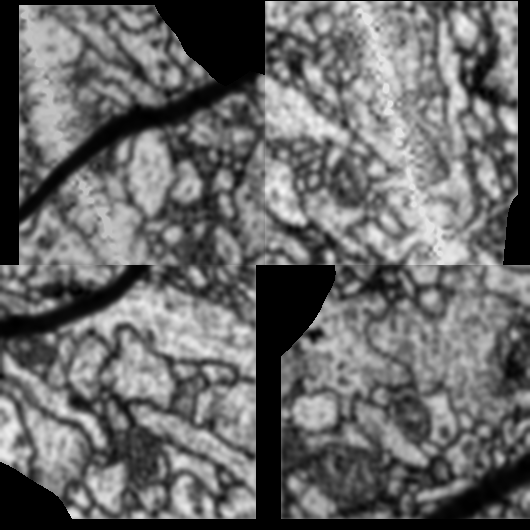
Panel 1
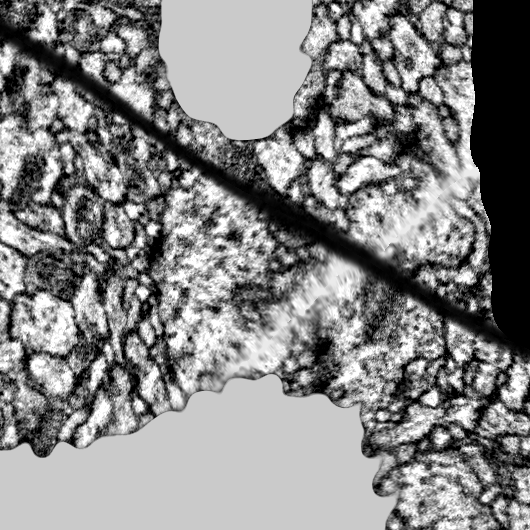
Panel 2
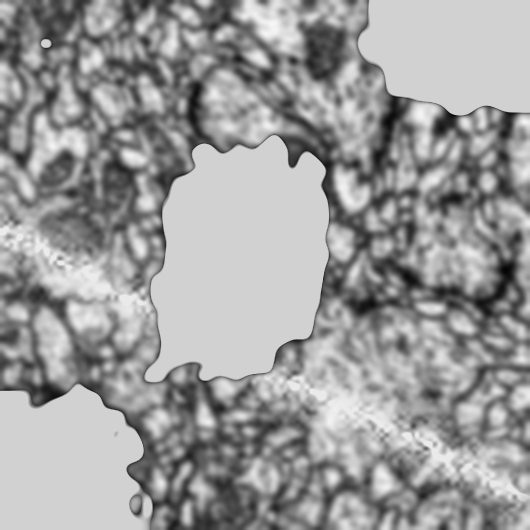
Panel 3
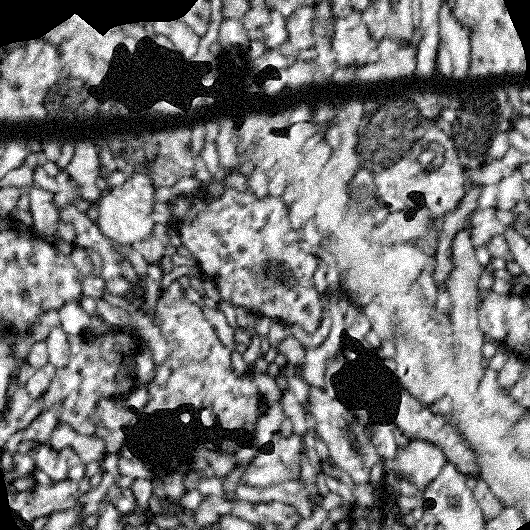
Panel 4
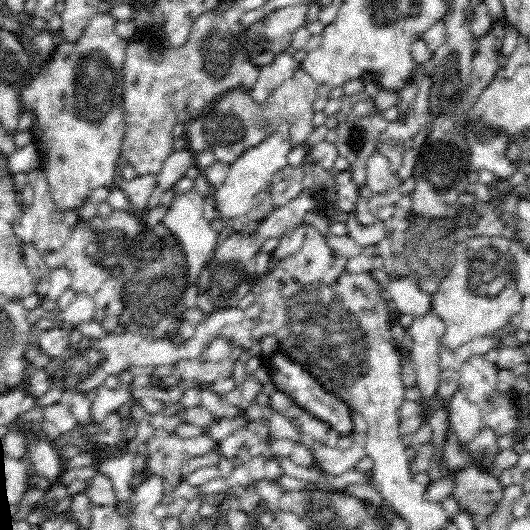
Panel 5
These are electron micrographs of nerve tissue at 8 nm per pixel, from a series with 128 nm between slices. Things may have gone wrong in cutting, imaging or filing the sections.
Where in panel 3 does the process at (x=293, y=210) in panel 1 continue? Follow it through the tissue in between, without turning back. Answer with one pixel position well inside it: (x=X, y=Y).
(x=59, y=158)

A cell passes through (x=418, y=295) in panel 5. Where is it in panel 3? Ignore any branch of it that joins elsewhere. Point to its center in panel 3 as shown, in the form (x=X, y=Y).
(x=91, y=322)

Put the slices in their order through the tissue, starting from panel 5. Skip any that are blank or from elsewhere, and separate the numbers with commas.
5, 4, 3, 2, 1

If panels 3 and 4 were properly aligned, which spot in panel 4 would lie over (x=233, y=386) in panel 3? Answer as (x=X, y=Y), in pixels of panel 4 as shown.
(x=295, y=307)

